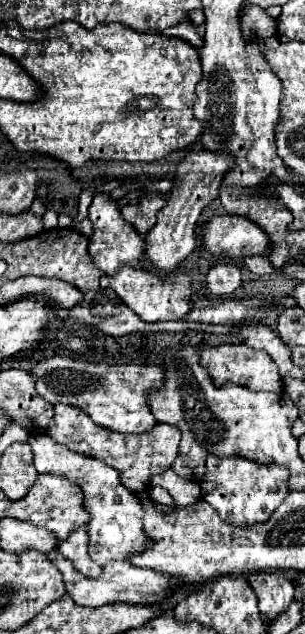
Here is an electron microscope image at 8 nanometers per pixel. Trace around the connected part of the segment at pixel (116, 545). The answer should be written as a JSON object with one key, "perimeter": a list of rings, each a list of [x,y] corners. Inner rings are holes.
{"perimeter":[[[33,433],[29,437],[29,445],[33,447],[35,469],[39,473],[63,475],[63,477],[69,477],[71,483],[81,487],[83,507],[91,515],[91,521],[87,525],[89,557],[95,563],[105,565],[109,561],[129,561],[135,553],[139,553],[151,545],[149,539],[145,539],[145,533],[141,527],[145,507],[141,505],[141,501],[137,499],[137,495],[133,491],[129,491],[127,487],[123,487],[119,483],[119,475],[117,475],[117,471],[113,471],[113,467],[109,467],[107,463],[101,463],[99,459],[93,459],[89,455],[73,453],[67,445],[55,443],[45,433]]]}

